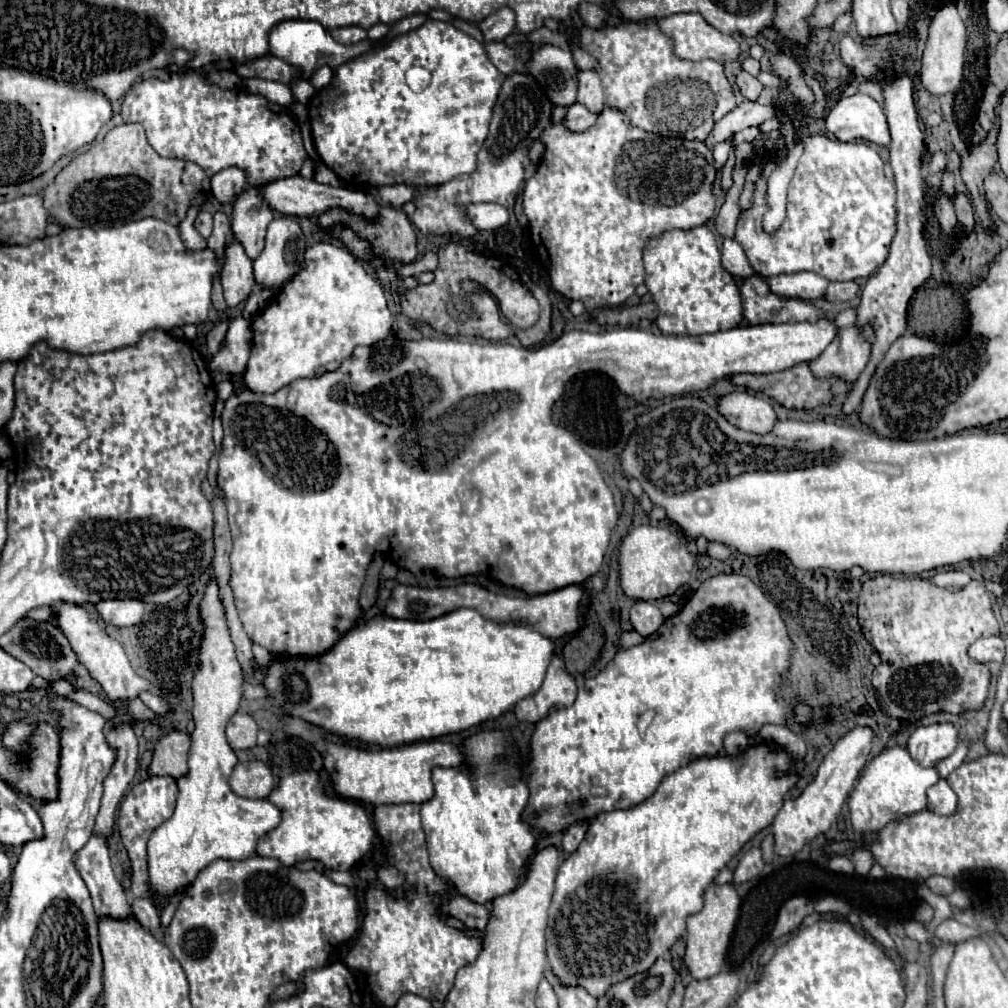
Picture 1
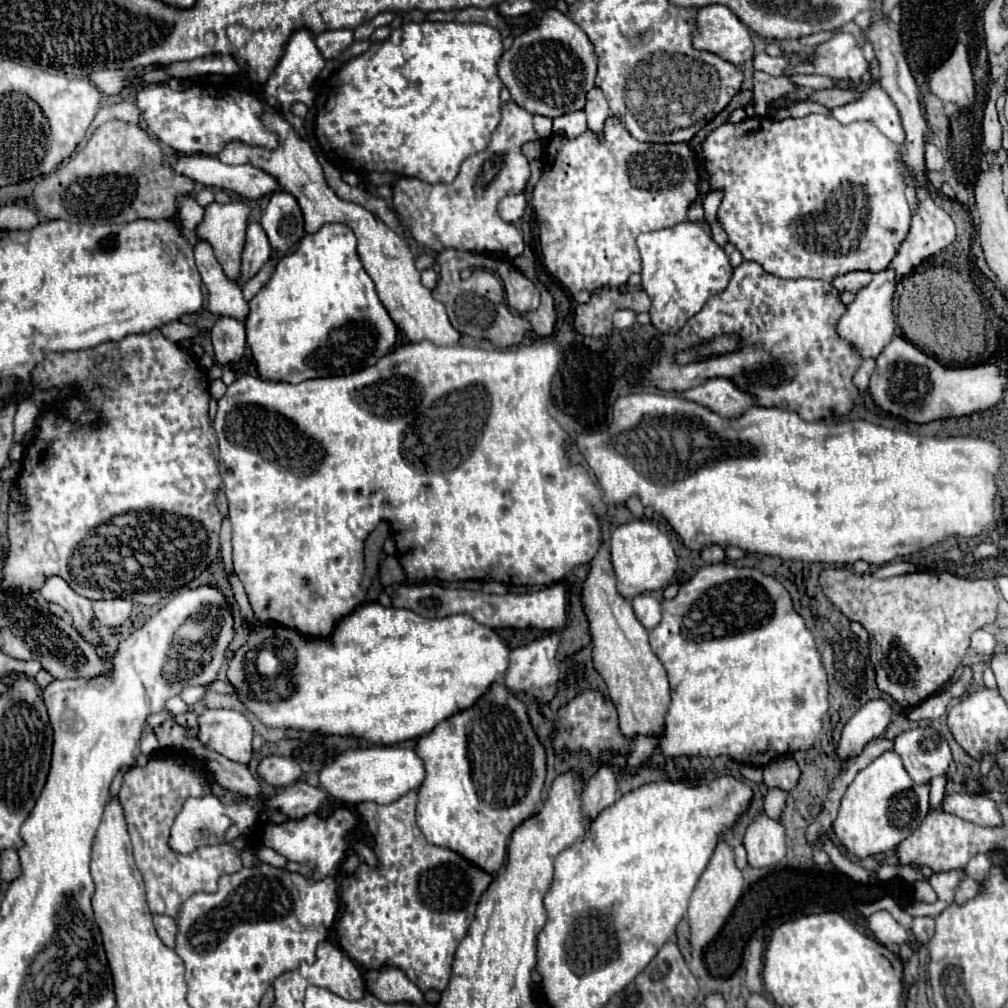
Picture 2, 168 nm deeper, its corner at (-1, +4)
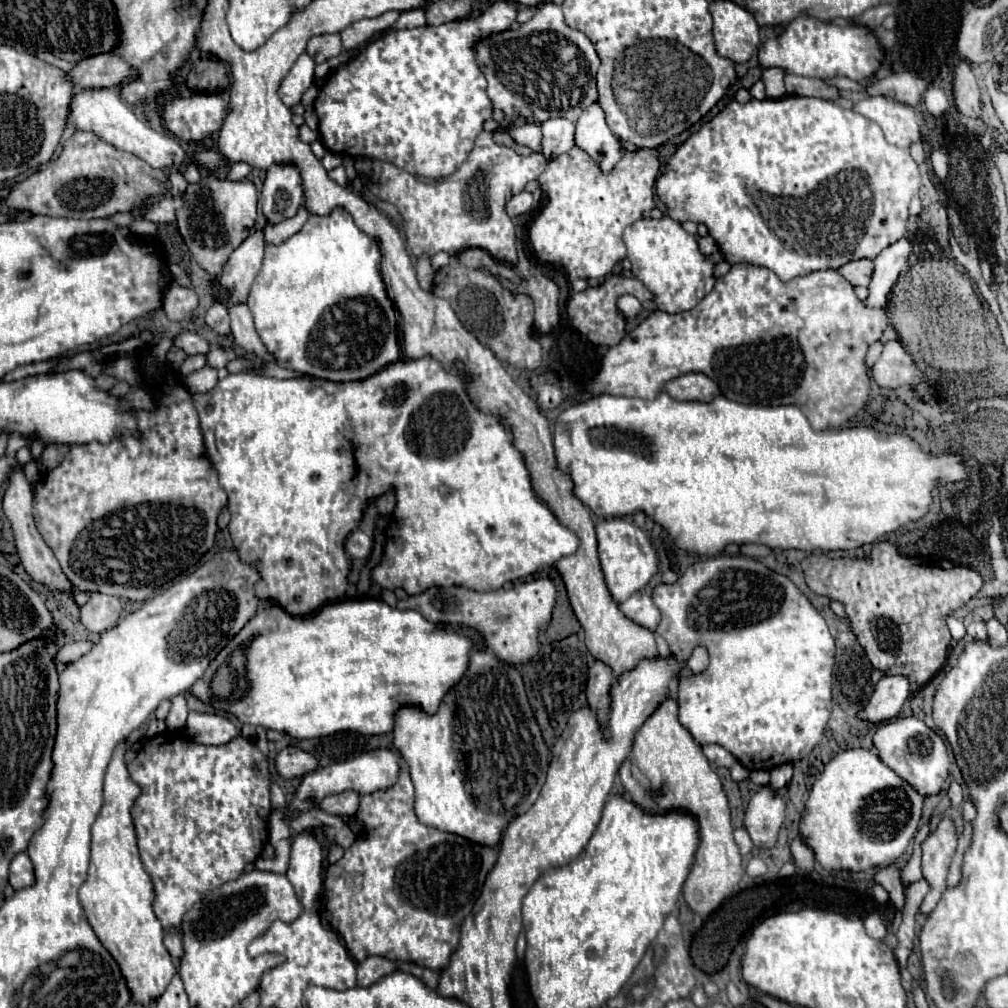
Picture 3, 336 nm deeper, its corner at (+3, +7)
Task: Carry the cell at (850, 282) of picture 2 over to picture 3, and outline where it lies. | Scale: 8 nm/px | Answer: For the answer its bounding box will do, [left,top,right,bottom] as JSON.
[838,259,874,285]

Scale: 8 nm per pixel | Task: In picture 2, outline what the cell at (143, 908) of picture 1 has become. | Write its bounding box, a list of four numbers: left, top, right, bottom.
[154,914,176,948]

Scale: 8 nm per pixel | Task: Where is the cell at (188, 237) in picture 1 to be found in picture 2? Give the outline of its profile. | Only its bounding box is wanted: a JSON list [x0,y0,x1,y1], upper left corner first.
[194,242,248,322]

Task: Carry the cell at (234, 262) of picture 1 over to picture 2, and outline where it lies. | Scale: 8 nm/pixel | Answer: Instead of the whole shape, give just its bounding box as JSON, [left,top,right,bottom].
[196,202,250,280]

